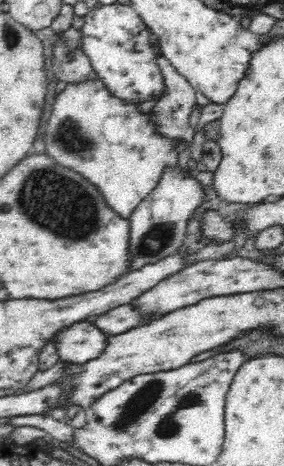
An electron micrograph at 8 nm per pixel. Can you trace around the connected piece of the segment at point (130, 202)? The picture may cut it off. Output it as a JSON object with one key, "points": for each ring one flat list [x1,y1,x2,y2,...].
{"points":[[95,71,83,80,68,82,64,91,57,93,46,123,43,142,46,143,46,153,59,165,82,173,104,192,114,211,122,216,130,216,136,206,156,187,164,169,168,165,177,165,182,141,178,137,160,132,160,125,162,122,158,120,154,109,144,111,142,102,121,99]]}

